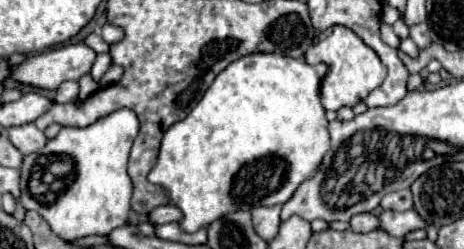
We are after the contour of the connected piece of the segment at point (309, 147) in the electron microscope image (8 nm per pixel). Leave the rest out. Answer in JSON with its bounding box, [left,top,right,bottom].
[148,54,330,232]

